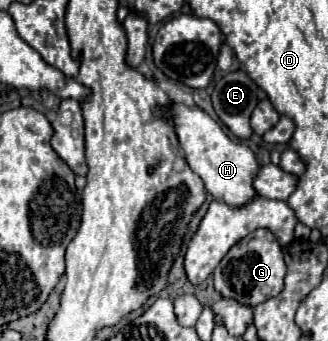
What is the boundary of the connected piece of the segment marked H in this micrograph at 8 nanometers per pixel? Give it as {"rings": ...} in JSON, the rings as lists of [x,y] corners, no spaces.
{"rings":[[[173,104],[171,108],[167,108],[167,112],[171,114],[171,122],[175,124],[175,132],[185,152],[187,164],[195,174],[201,176],[209,194],[213,194],[217,200],[233,208],[241,208],[259,196],[257,190],[253,188],[253,180],[259,172],[259,164],[249,146],[233,142],[221,130],[221,126],[199,108],[191,110],[183,104]]]}

